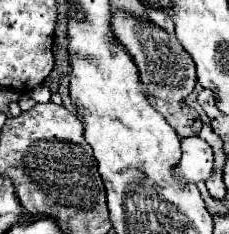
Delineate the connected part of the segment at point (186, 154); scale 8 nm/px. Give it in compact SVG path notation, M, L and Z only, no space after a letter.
M199 136L181 140L183 156L175 166L175 178L179 182L205 182L213 172L213 150Z

